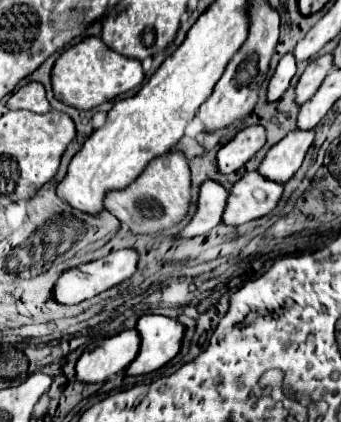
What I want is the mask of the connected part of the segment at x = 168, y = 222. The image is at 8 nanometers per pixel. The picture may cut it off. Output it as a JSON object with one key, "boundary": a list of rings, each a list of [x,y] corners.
{"boundary":[[[174,151],[152,159],[152,163],[148,163],[148,167],[126,189],[110,191],[104,207],[116,215],[120,223],[128,225],[132,233],[156,233],[178,225],[188,213],[190,199],[190,165],[182,151]]]}

